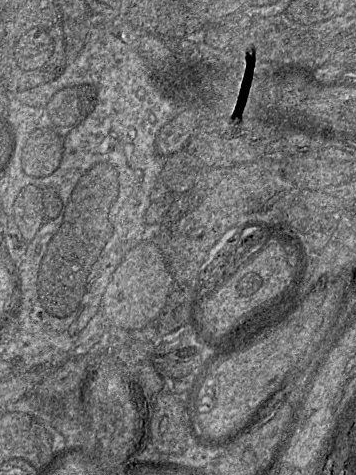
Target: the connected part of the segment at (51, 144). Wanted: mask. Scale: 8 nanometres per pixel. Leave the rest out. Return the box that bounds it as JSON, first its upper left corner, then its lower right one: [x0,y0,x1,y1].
[22,127,63,177]

